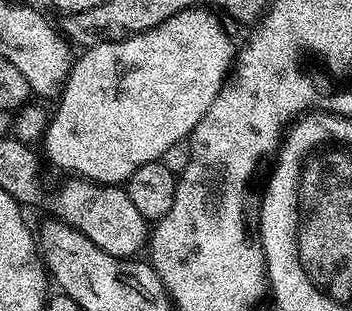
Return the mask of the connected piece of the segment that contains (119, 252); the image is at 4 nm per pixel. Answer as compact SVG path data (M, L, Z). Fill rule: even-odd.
M76 175L68 178L49 197L49 209L58 221L66 221L75 227L95 247L107 251L116 257L136 258L137 253L147 245L147 222L143 215L135 208L135 203L125 193L121 185L101 185L97 181L90 181L88 177Z

